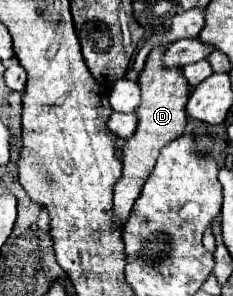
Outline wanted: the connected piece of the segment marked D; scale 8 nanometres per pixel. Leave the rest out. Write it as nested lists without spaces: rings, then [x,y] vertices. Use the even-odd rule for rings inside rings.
[[[156,46],[148,54],[146,66],[140,72],[140,88],[142,88],[142,106],[136,110],[138,116],[138,130],[136,134],[124,142],[122,148],[122,160],[124,160],[124,176],[114,188],[114,214],[124,224],[136,198],[142,192],[144,182],[148,180],[152,168],[156,166],[160,148],[168,142],[176,140],[184,134],[186,128],[186,102],[190,98],[190,86],[182,74],[182,68],[168,68],[162,64],[166,46]]]

